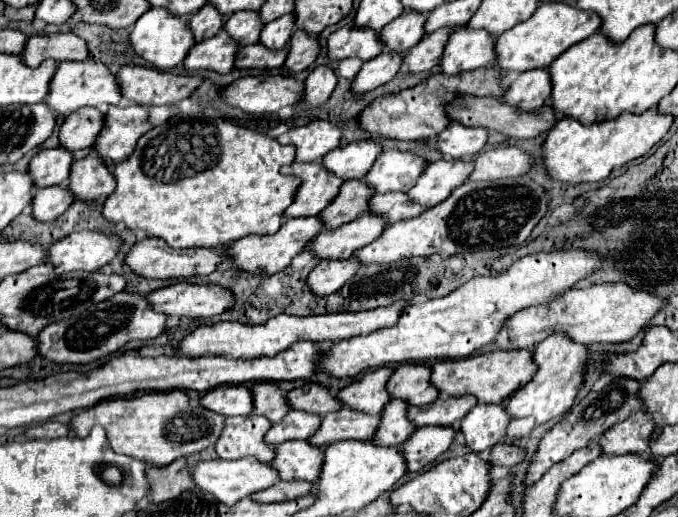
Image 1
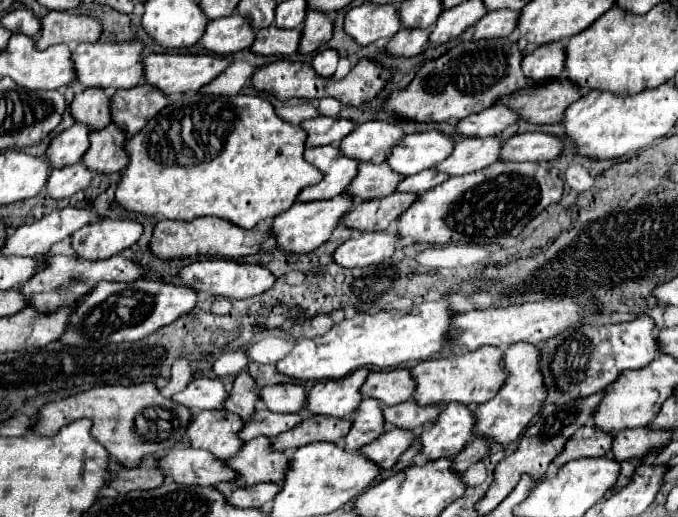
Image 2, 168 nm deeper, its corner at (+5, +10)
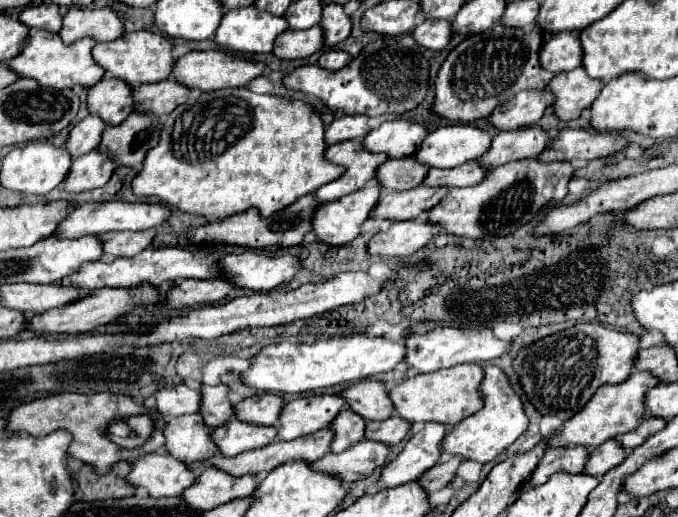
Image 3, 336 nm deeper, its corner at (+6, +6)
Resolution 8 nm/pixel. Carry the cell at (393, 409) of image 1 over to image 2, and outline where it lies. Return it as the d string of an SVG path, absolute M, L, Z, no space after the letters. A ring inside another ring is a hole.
M364 398L356 408L352 428L344 436L342 448L356 452L364 444L370 444L372 440L376 440L384 430L386 430L386 422L382 416L380 402L374 402L372 398Z

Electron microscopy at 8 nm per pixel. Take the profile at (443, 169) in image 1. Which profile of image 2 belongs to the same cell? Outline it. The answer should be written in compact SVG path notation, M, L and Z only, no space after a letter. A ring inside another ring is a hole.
M498 136L458 140L454 152L444 162L440 162L436 168L450 176L476 172L484 166L494 164L500 156L500 148L502 148L502 140Z

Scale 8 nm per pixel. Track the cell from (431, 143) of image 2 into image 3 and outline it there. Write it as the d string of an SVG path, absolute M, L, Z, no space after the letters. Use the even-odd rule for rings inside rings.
M473 124L441 126L425 136L413 154L417 162L431 168L455 168L479 158L491 144L491 134Z

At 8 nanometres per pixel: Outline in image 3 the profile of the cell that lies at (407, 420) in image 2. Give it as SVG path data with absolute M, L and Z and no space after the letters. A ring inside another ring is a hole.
M391 416L387 420L377 420L377 422L367 422L367 438L375 442L383 442L389 446L399 444L411 430L411 422Z

